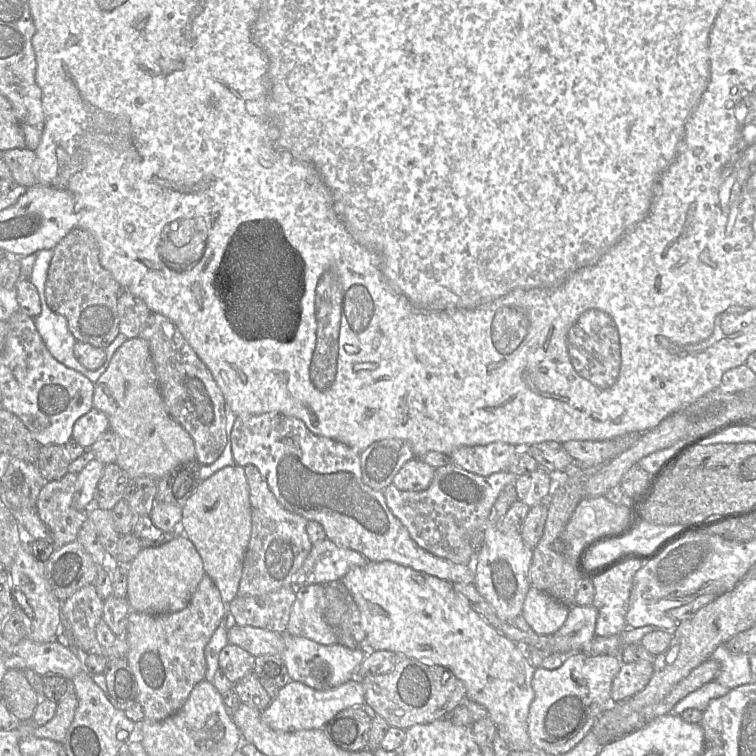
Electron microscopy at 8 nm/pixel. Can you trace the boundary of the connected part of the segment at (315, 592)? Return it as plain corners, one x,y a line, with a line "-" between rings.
324,584
296,589
287,631
291,636
304,637
322,645
337,644
333,630
323,620

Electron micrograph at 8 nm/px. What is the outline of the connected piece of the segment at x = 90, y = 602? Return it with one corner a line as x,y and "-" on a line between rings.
94,584
82,587
61,605
61,633
67,637
67,645
82,654
95,653
102,655
103,647
96,636
96,626
103,619
104,600
97,592

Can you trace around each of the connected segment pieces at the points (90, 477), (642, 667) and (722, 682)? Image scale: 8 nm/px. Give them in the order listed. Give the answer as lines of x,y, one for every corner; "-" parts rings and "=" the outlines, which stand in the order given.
96,458
92,459
78,474
73,494
73,507
85,510
94,505
95,491
103,475
105,465
=
638,661
622,664
612,683
612,702
626,700
642,691
649,683
653,672
653,662
=
720,645
711,658
720,664
716,679
682,698
673,708
674,714
681,715
688,708
704,711
712,699
726,695
733,688
753,682
749,655
732,653
725,645

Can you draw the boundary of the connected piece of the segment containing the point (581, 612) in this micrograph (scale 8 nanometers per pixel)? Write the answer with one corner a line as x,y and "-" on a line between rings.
572,606
569,609
569,614
567,620
565,621
564,625
553,634
553,638
555,639
555,645
557,645
557,651
559,653
553,654
561,654
564,656
568,656
574,653
580,653
580,647
584,644
590,642
593,637
595,636
595,628
596,628
596,621
598,617
598,610
594,606

